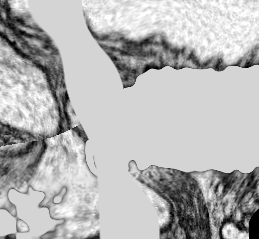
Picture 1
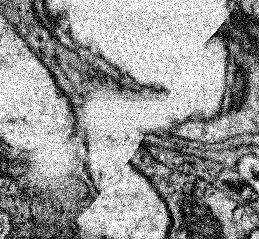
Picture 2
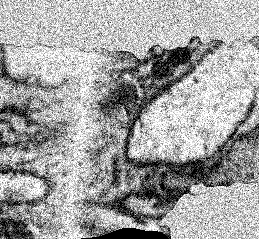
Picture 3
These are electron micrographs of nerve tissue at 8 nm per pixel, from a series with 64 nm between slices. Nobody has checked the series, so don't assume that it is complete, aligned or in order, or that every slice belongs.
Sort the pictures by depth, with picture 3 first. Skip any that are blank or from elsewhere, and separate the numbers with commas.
3, 2, 1

